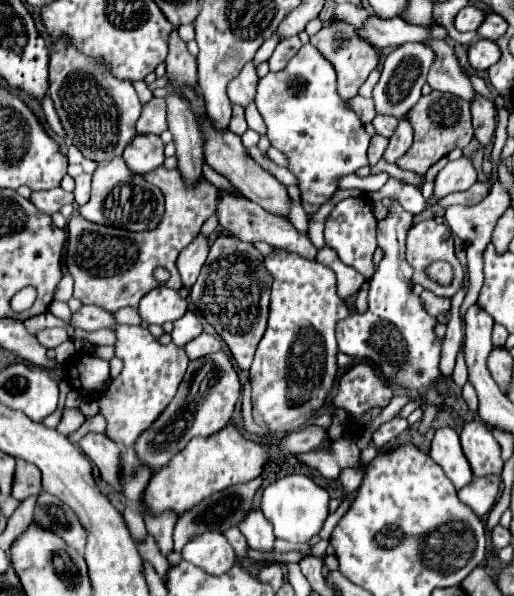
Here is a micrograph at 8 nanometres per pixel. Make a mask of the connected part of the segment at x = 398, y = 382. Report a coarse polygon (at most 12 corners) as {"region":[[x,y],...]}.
{"region":[[398,203],[378,223],[384,257],[368,311],[336,327],[338,349],[390,385],[430,389],[436,317],[412,291]]}

